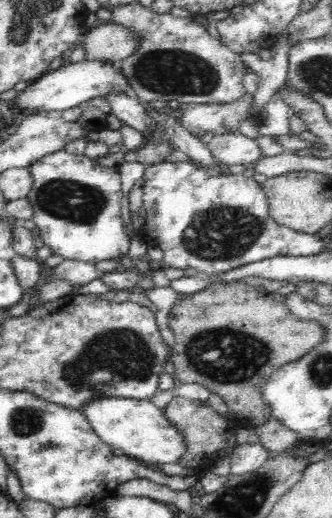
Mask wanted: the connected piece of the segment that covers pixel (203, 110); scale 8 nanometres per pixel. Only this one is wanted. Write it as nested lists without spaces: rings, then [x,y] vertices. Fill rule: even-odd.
[[[246,93],[244,97],[233,101],[229,104],[199,104],[199,103],[179,103],[178,111],[182,113],[180,117],[176,118],[176,121],[187,129],[190,133],[200,137],[204,133],[215,133],[227,134],[238,133],[238,123],[243,119],[257,119],[260,113],[256,115],[251,115],[251,103],[253,95]]]

